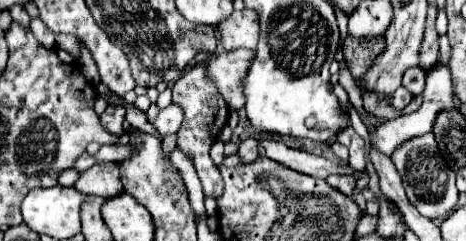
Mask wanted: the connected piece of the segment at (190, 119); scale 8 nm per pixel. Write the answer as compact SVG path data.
M203 51L197 53L195 67L191 67L179 81L175 81L175 85L173 85L173 103L179 105L183 109L183 113L185 113L183 125L177 131L177 147L179 147L179 151L183 151L193 161L193 165L197 169L197 175L201 179L205 197L219 199L219 195L223 193L223 179L219 175L217 165L209 157L209 147L211 147L213 139L217 139L217 135L225 127L227 117L229 117L229 107L223 101L223 97L219 95L219 91L213 87L213 83L205 81L203 63L207 61L207 55L211 55L211 53L203 53Z

